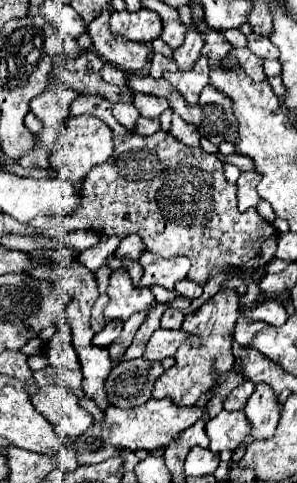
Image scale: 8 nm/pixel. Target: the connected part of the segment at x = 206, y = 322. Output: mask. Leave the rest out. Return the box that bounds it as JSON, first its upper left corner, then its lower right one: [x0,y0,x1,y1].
[152,289,240,407]

